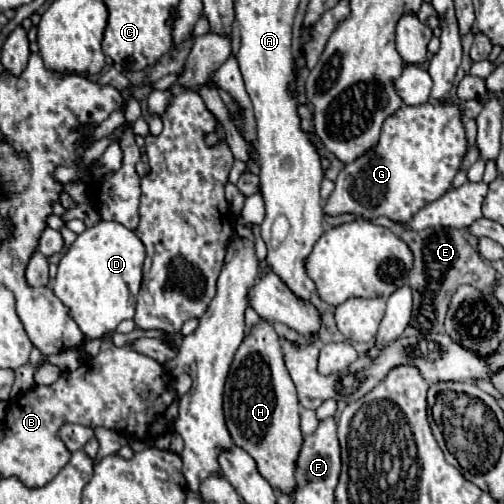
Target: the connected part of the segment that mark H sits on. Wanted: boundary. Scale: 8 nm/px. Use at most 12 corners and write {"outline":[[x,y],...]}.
{"outline":[[271,322],[225,382],[233,442],[293,494],[299,400]]}

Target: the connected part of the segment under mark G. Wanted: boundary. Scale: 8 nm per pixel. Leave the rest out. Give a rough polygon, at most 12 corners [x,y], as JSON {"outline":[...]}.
{"outline":[[457,104],[401,106],[345,164],[327,216],[409,222],[451,190]]}

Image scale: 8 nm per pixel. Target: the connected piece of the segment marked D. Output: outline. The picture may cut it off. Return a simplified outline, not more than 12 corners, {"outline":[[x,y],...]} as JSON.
{"outline":[[117,222],[79,234],[53,294],[87,338],[133,318],[145,246]]}

